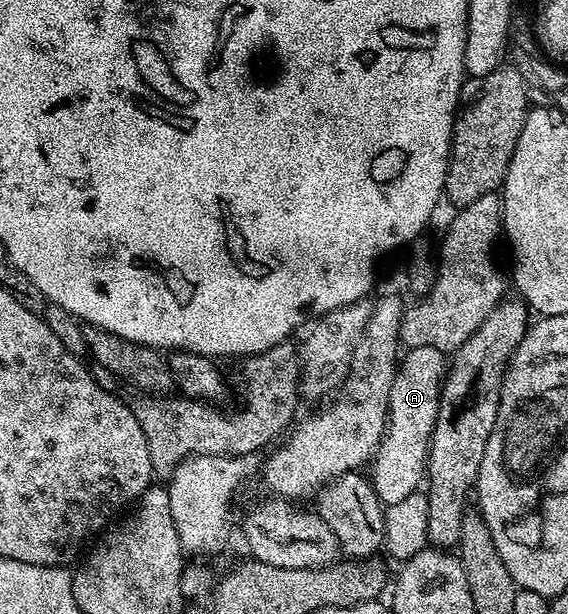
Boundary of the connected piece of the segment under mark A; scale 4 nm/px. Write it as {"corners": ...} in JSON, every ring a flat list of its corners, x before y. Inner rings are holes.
{"corners":[[416,347,407,350,399,360,392,387,389,389,389,415,384,440,378,447,373,458,374,473,370,475,370,482,377,493,377,497,387,506,400,503,408,495,419,490,421,479,426,475,429,456,429,443,434,434,436,415,439,414,439,395,445,378,446,355,434,347]]}

